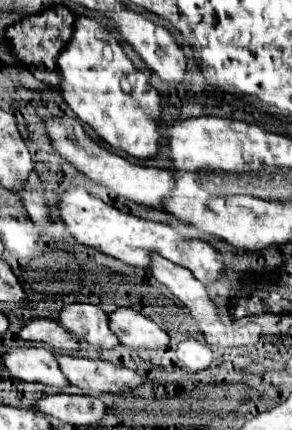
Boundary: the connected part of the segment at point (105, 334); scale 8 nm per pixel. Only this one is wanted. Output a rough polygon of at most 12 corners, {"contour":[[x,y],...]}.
{"contour":[[62,305],[56,321],[94,347],[114,347],[106,311]]}

